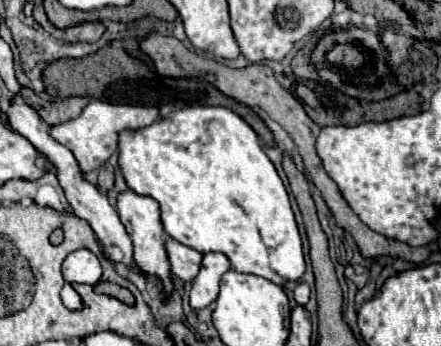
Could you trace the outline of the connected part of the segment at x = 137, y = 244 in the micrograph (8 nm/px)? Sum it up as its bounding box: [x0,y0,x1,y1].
[116,190,172,294]

